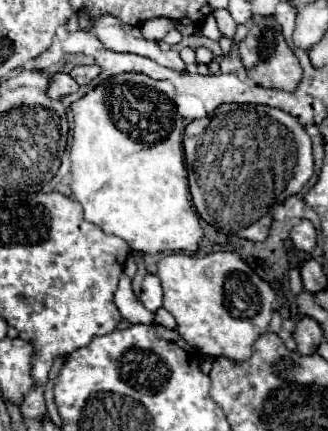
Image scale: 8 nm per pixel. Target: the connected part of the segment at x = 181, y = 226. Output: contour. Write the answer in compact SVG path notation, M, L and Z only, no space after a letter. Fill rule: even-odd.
M123 72L103 80L85 96L71 104L73 142L71 142L71 190L81 202L87 222L97 224L107 234L123 238L131 250L159 252L197 252L203 238L201 220L193 208L187 168L183 164L183 130L187 120L175 108L175 88L169 80L153 80L147 74Z

